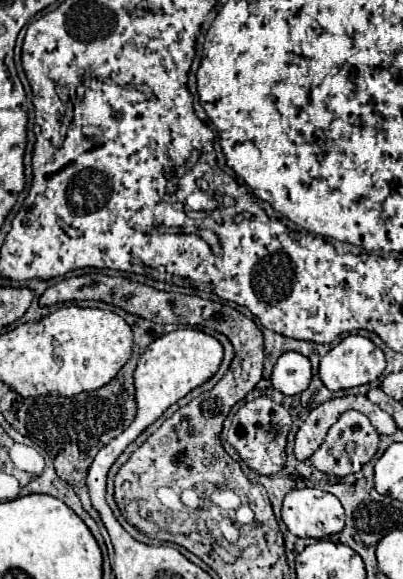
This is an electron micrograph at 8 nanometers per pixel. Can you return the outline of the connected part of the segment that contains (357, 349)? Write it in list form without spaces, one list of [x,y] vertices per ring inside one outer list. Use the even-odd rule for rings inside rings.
[[[349,335],[345,339],[339,341],[339,345],[335,345],[323,359],[319,365],[319,375],[321,381],[325,383],[327,389],[331,391],[343,391],[343,389],[351,389],[357,385],[365,385],[371,383],[375,379],[379,379],[379,375],[385,369],[385,355],[379,347],[375,347],[375,343],[363,335]]]

